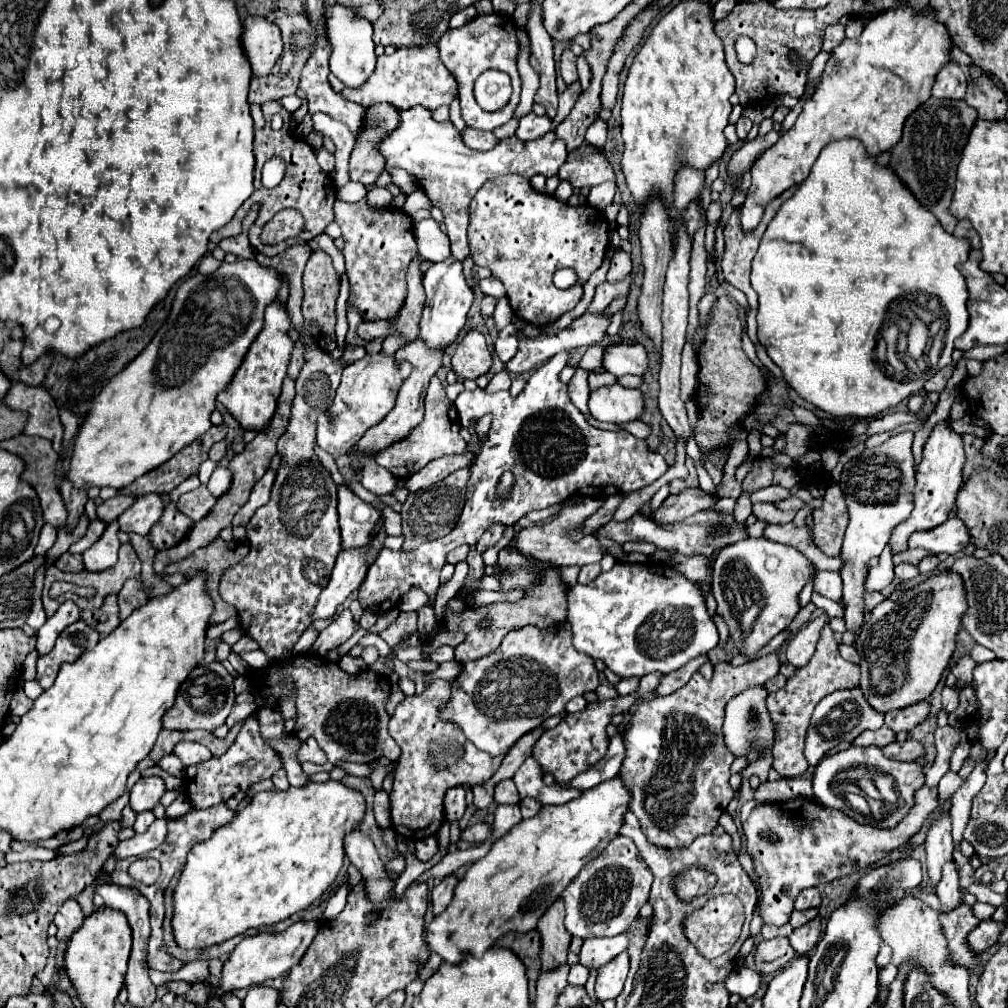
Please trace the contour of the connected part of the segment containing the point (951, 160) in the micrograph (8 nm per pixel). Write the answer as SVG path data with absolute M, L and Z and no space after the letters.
M928 99L906 119L902 141L890 149L888 167L912 191L922 207L936 215L936 219L948 233L952 233L958 223L956 217L948 211L956 183L956 167L976 119L978 113L974 113L974 109L966 105L966 101Z

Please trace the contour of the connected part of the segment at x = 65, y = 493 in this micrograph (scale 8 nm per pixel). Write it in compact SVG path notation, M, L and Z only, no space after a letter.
M66 479L60 487L60 493L62 493L62 499L64 499L64 505L68 509L68 519L64 523L66 531L72 531L76 525L78 525L78 519L80 515L84 513L84 505L88 501L88 495L84 489L74 489Z

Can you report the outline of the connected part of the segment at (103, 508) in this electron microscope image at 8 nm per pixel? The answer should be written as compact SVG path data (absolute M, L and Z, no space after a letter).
M122 493L116 495L116 497L112 497L112 499L108 499L108 501L104 501L104 503L98 507L98 517L100 517L100 521L104 521L104 523L114 521L120 513L124 513L128 507L132 507L134 501L136 501L134 495L122 495Z

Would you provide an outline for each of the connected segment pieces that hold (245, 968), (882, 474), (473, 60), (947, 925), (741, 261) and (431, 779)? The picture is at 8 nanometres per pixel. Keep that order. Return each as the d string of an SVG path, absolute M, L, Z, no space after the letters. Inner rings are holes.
M298 921L294 925L290 925L286 931L282 933L258 933L254 937L244 937L234 951L228 955L228 961L222 967L222 977L220 977L220 991L212 993L214 997L230 993L230 991L238 991L244 987L254 987L254 985L262 985L268 979L276 979L276 977L284 977L290 967L294 967L300 959L302 953L306 953L310 941L314 939L314 933L318 931L318 921Z
M904 431L878 447L864 449L858 457L850 459L844 465L840 487L848 505L850 523L844 537L844 547L840 557L844 559L844 567L840 571L844 585L844 621L846 629L860 633L860 625L864 623L864 581L868 573L868 561L882 553L886 541L894 525L906 521L914 509L912 491L914 491L914 459L912 459L912 437L914 433Z
M478 15L476 19L472 19L468 25L460 27L460 29L450 29L438 43L440 49L440 59L442 63L452 71L452 75L458 81L458 99L462 105L462 119L466 121L468 127L474 129L484 129L484 131L492 131L500 125L504 125L506 121L512 119L512 113L518 105L520 99L520 75L516 69L516 55L518 55L518 43L516 43L516 31L514 31L514 21L512 17L504 17L504 15ZM486 69L496 69L496 71L504 71L510 75L512 79L512 97L510 101L494 111L494 113L486 113L478 107L476 99L474 99L474 81L478 75L482 75Z
M962 905L954 909L950 917L940 917L940 921L942 921L942 929L946 929L946 939L950 941L950 957L954 957L954 961L958 961L964 967L972 967L974 963L978 963L980 961L978 955L970 953L966 945L966 937L970 929L974 929L980 923L972 915L972 907Z
M796 187L784 191L782 195L778 195L774 201L770 201L766 205L764 217L762 217L760 225L754 229L754 233L742 233L742 229L738 229L738 209L732 213L732 217L724 229L726 249L724 249L724 257L720 261L722 275L730 285L740 289L748 297L748 303L752 309L756 309L756 291L750 285L750 263L756 255L756 249L760 245L760 239L762 239L768 223L772 221L772 217L780 209L780 205L788 197L792 197L794 191L796 191Z
M434 679L430 687L420 695L406 697L390 717L390 733L392 739L400 745L402 755L396 763L394 771L394 791L390 793L390 813L392 813L392 829L408 839L418 841L422 837L436 835L444 821L444 805L442 799L448 789L458 785L478 785L488 781L496 769L500 767L504 757L490 757L480 751L472 741L466 741L464 733L450 725L450 721L442 721L438 717L438 707L450 693L450 683L442 679Z

